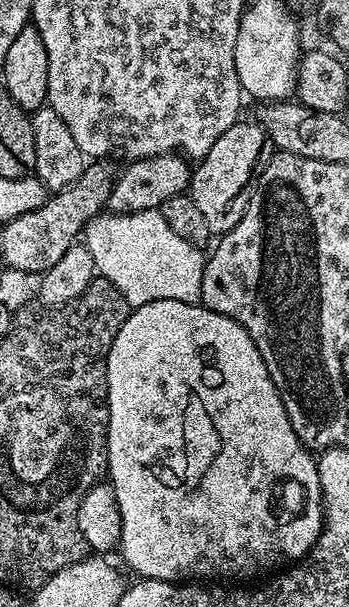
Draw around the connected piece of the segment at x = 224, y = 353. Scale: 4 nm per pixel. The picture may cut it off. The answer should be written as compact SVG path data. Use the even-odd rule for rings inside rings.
M162 299L161 301L146 303L144 306L133 308L128 314L126 323L114 335L114 343L110 347L108 356L108 471L110 484L114 495L118 499L118 507L122 511L122 535L118 553L124 556L124 561L137 574L140 579L149 581L170 581L173 583L188 583L193 579L208 579L204 577L256 577L267 574L269 571L279 570L289 563L295 563L300 558L307 555L315 543L320 528L324 526L324 502L320 499L320 480L318 479L317 458L308 450L307 447L294 435L294 427L290 427L290 419L286 415L286 407L282 407L282 399L274 387L274 379L270 379L270 371L266 371L266 363L262 355L258 355L258 347L254 347L254 339L245 329L234 319L230 319L221 313L215 313L204 308L203 304L178 302L174 299Z

